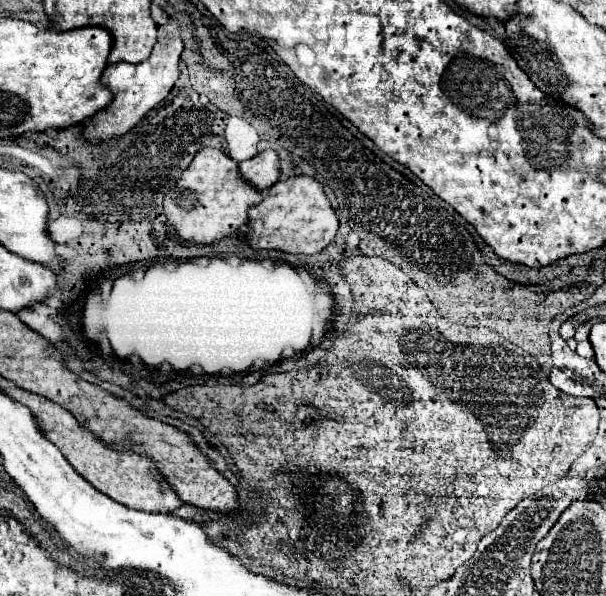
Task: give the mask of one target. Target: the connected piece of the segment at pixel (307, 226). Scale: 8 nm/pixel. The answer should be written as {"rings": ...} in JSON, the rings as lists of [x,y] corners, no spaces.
{"rings":[[[291,176],[271,186],[259,206],[249,210],[249,246],[255,250],[281,250],[289,254],[317,254],[337,234],[339,220],[321,188],[311,176]]]}

